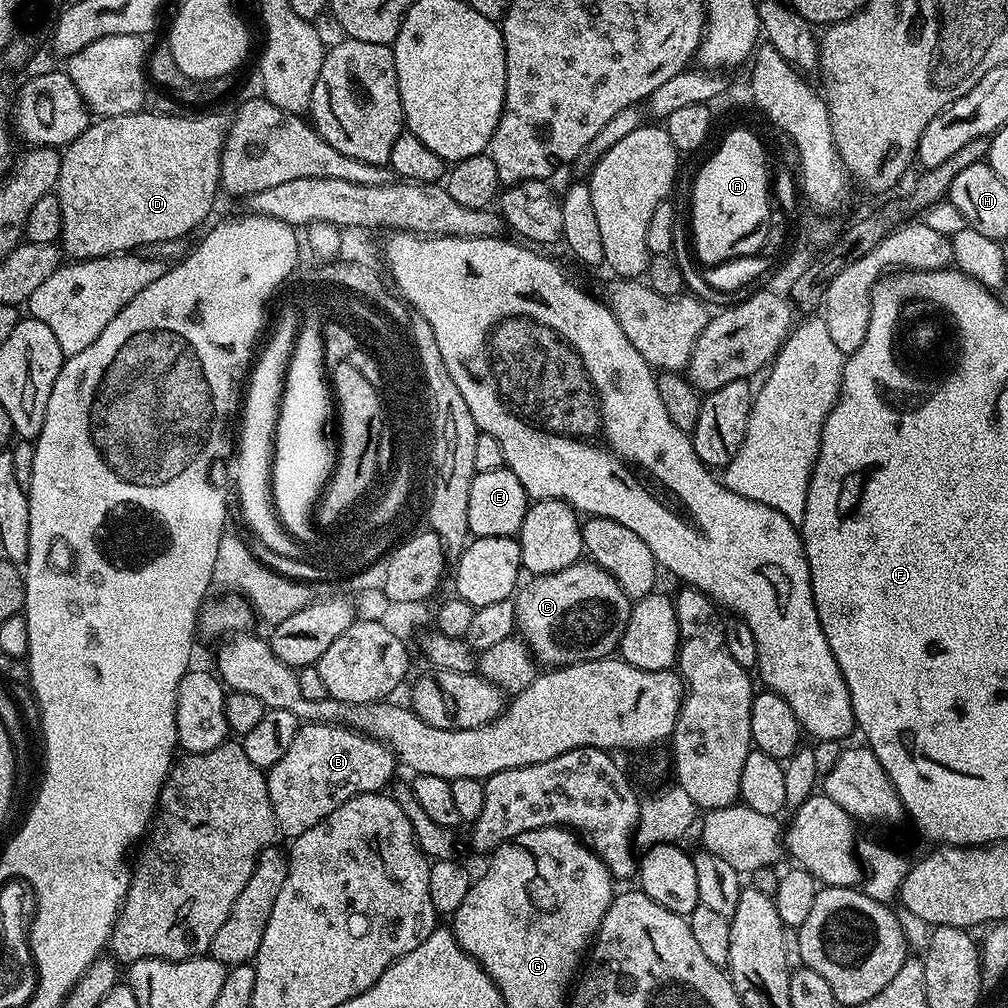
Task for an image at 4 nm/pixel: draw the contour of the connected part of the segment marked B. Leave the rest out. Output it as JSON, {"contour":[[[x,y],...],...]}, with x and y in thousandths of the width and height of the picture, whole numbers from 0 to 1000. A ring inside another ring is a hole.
{"contour":[[[299,717],[296,728],[292,728],[292,737],[284,744],[284,748],[272,760],[265,763],[266,787],[268,788],[268,800],[272,800],[272,812],[274,820],[286,831],[293,831],[304,827],[315,815],[319,815],[339,796],[343,796],[348,790],[358,790],[364,786],[381,786],[390,777],[395,755],[389,749],[388,744],[382,738],[376,738],[367,730],[359,726],[341,721],[340,718],[312,718]]]}

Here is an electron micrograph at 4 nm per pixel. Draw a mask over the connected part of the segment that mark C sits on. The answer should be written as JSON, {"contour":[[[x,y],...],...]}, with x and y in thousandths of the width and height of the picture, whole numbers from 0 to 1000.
{"contour":[[[576,558],[562,562],[562,565],[554,565],[550,569],[534,571],[525,576],[510,591],[512,623],[515,634],[524,640],[533,660],[560,663],[563,659],[606,651],[614,644],[621,617],[627,608],[628,596],[624,595],[617,581],[613,581],[611,574],[599,563],[589,558]]]}

